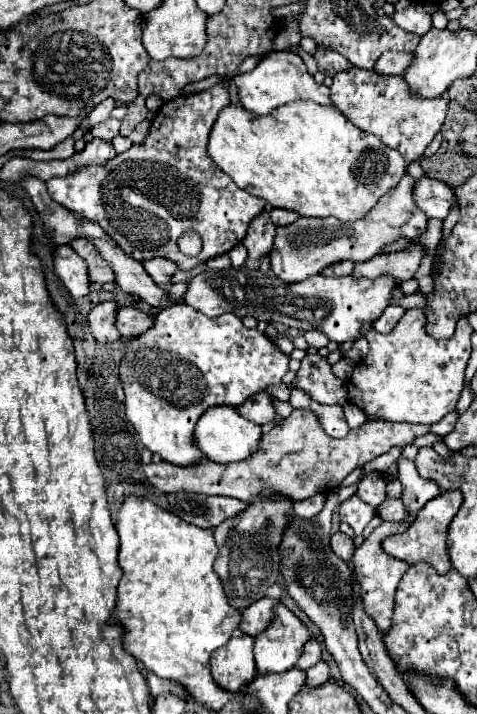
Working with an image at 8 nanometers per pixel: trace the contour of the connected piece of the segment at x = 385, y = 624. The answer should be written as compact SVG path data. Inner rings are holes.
M384 521L378 529L374 529L374 533L366 539L366 543L362 547L358 547L354 551L354 571L356 571L356 579L360 583L362 589L362 601L364 601L364 609L370 613L370 617L376 621L376 627L382 633L388 633L392 627L392 615L394 615L394 597L396 597L396 587L402 579L402 575L408 571L406 562L394 559L390 555L386 555L382 551L382 539L390 537L390 535L398 535L404 533L408 529L410 521Z

